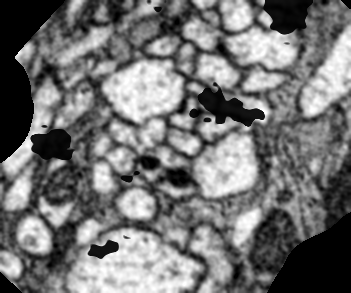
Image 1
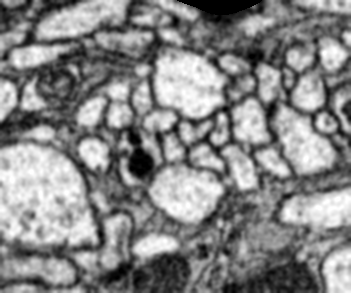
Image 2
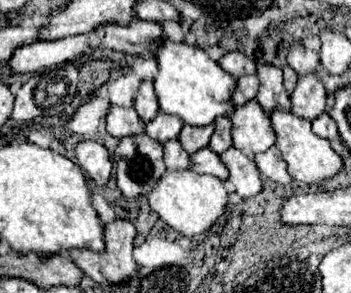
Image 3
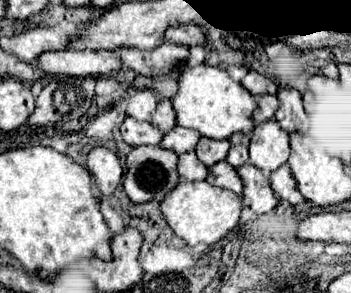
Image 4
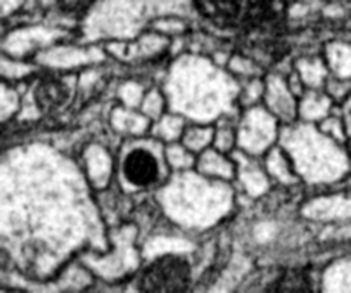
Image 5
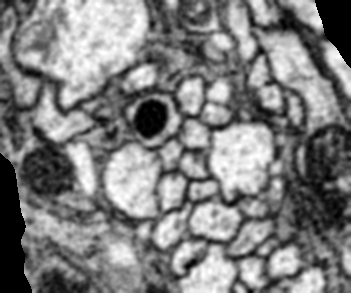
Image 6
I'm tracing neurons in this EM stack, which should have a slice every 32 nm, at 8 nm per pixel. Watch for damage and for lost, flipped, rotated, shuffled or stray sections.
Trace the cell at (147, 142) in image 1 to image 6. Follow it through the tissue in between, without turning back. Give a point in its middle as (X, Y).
(193, 136)

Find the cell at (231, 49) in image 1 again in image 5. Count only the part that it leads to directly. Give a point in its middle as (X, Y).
(321, 161)

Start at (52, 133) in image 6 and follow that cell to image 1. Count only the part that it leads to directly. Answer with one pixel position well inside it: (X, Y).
(208, 242)

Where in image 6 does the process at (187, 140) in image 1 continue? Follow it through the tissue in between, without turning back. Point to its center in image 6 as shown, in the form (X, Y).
(168, 155)

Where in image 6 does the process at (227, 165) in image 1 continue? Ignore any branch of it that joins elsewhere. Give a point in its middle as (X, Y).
(127, 179)

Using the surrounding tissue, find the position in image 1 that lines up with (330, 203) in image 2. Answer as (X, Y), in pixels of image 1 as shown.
(336, 65)

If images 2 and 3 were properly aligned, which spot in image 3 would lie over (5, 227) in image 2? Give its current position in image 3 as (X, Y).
(5, 222)

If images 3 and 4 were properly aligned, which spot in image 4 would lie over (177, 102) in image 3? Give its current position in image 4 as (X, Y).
(192, 116)

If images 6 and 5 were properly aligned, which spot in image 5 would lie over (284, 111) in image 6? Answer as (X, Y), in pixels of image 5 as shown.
(170, 38)

